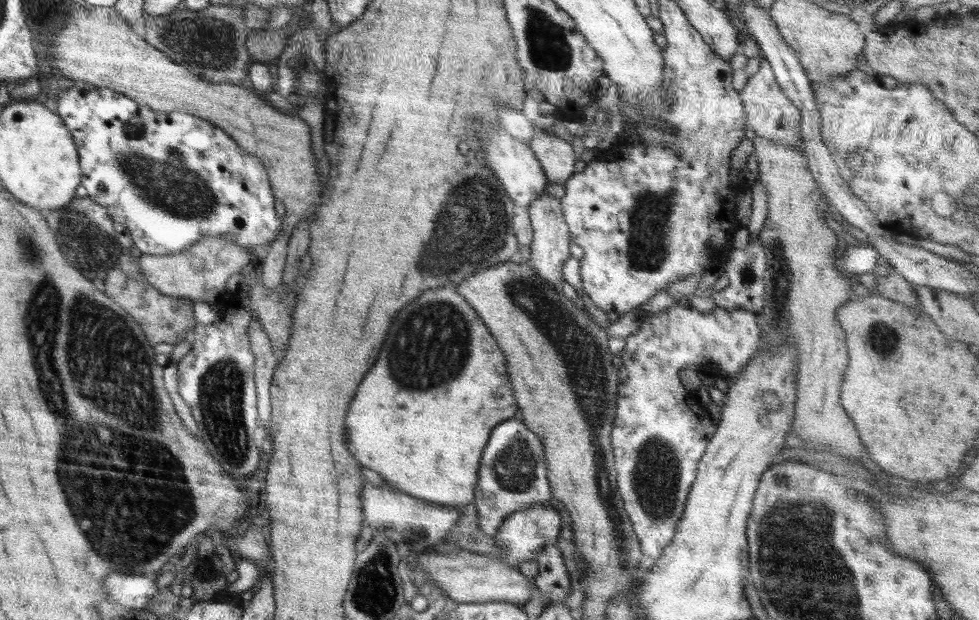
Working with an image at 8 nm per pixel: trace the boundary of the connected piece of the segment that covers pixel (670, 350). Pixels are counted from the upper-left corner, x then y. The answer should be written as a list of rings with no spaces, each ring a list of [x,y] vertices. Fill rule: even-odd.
[[[681,301],[668,312],[652,313],[650,318],[644,319],[640,330],[625,338],[626,346],[618,354],[623,364],[618,369],[616,420],[611,432],[617,487],[640,542],[642,554],[654,560],[660,558],[662,551],[674,537],[692,483],[697,477],[698,463],[717,428],[708,409],[698,398],[692,398],[694,404],[688,404],[686,390],[682,388],[678,378],[680,370],[698,366],[706,372],[714,369],[717,374],[726,374],[731,378],[738,376],[738,372],[742,372],[742,368],[746,368],[752,361],[761,344],[761,330],[756,326],[757,316],[757,313],[746,309],[730,311],[724,307],[714,307],[712,311],[702,313]]]

